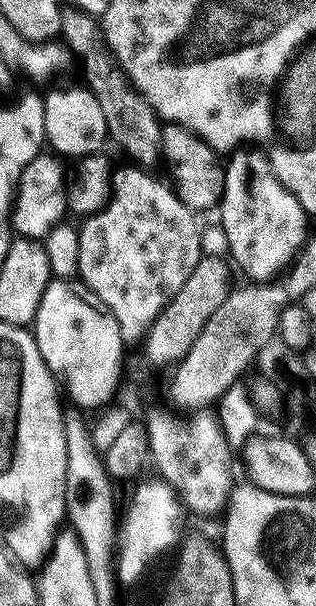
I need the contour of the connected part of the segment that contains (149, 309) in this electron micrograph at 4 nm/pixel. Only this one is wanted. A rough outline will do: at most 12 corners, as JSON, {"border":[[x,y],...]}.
{"border":[[136,164],[79,226],[126,343],[195,272],[198,215]]}

